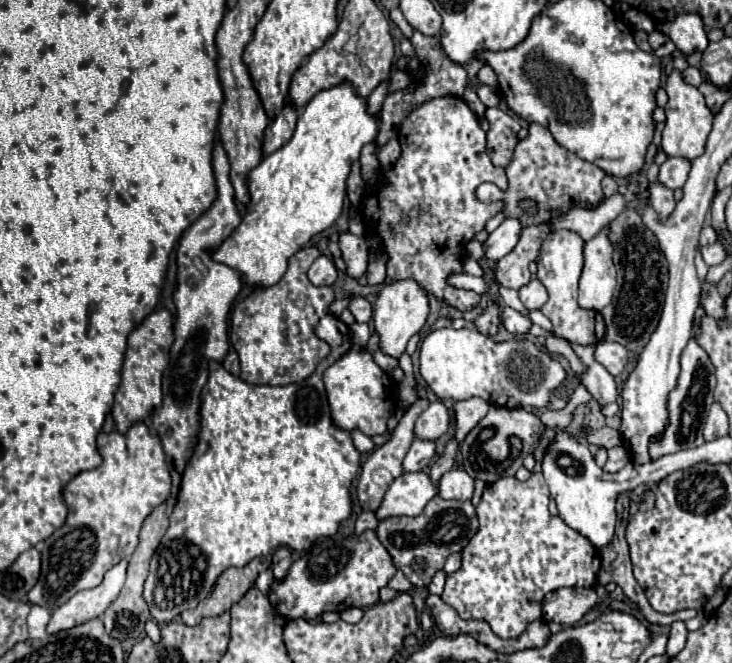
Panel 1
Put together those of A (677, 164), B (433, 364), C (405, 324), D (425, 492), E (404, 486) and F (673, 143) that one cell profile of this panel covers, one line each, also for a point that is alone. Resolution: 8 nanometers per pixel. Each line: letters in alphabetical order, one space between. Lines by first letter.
A
B
C
D E
F

